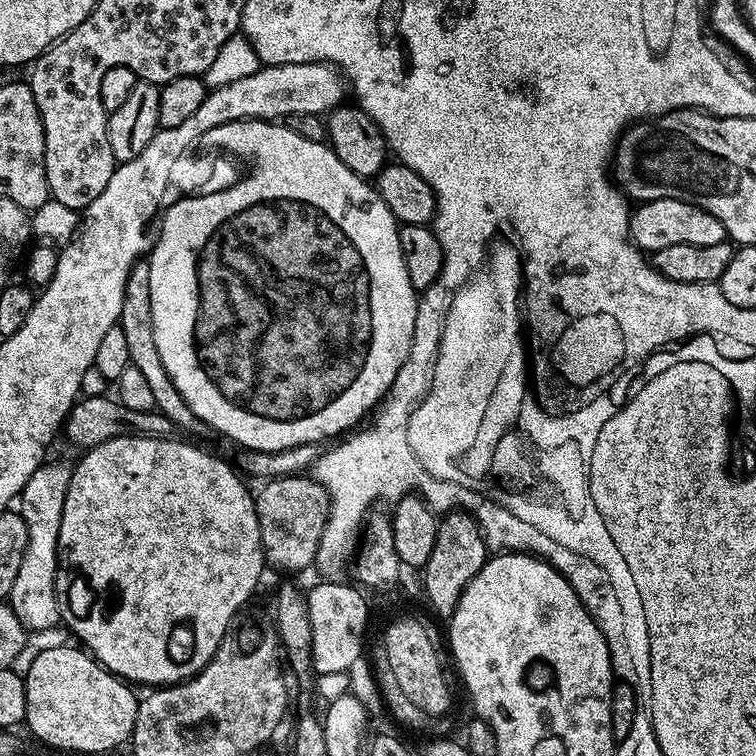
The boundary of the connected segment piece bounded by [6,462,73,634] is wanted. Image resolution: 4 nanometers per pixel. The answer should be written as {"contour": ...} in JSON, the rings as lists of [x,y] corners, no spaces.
{"contour":[[[45,462],[18,497],[18,511],[26,522],[26,554],[22,554],[22,566],[18,578],[14,578],[14,590],[10,590],[6,603],[17,615],[18,622],[29,633],[48,632],[61,623],[60,607],[56,597],[56,551],[58,530],[62,530],[62,506],[66,506],[66,494],[70,486],[73,465]]]}

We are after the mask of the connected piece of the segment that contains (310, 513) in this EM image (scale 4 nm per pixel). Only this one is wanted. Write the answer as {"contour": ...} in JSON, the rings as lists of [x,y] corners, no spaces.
{"contour":[[[281,476],[267,481],[255,495],[260,544],[265,563],[286,572],[298,572],[315,563],[320,538],[330,510],[330,498],[313,477]]]}

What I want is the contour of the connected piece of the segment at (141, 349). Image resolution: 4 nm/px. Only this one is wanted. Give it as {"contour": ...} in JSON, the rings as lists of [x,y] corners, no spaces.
{"contour":[[[147,259],[137,260],[126,278],[126,294],[122,294],[122,310],[118,327],[125,335],[126,346],[130,349],[131,367],[142,370],[142,374],[148,380],[150,391],[154,394],[155,411],[170,418],[170,422],[177,429],[185,428],[188,432],[205,431],[206,425],[197,418],[194,410],[190,410],[190,406],[186,406],[170,374],[166,374],[166,366],[162,366],[162,357],[158,354],[158,346],[154,342],[154,318],[150,310],[150,263]]]}

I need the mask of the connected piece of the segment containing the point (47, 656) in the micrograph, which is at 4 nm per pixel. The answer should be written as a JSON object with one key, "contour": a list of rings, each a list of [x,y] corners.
{"contour":[[[75,647],[44,648],[29,662],[28,672],[25,671],[23,673],[24,685],[26,686],[26,714],[24,715],[26,728],[29,728],[42,743],[49,744],[52,748],[61,748],[64,752],[108,752],[111,748],[118,747],[119,744],[127,745],[134,730],[134,718],[138,714],[138,706],[140,705],[138,696],[131,692],[133,689],[125,681],[121,680],[119,676],[115,676],[113,672],[103,668],[97,660],[92,659],[91,655],[83,647]]]}

